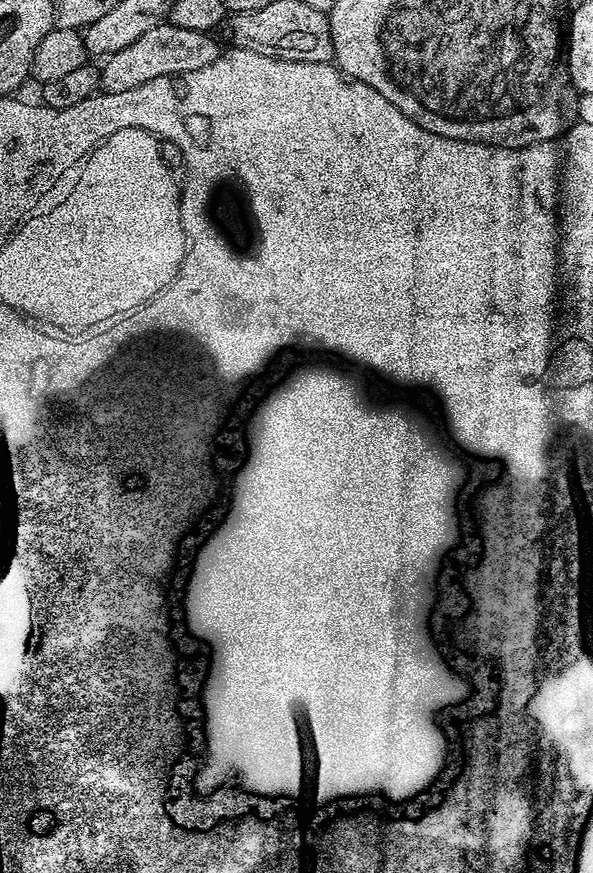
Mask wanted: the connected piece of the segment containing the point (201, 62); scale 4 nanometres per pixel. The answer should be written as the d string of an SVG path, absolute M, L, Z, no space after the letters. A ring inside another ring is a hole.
M171 22L154 26L154 30L146 30L142 38L130 42L130 46L118 50L118 54L103 61L100 87L110 94L118 94L122 90L134 90L134 86L142 86L142 82L154 82L154 78L202 70L202 66L210 66L210 62L214 62L222 54L221 45L218 40L216 45L214 37L215 35L198 30L182 30L182 26L174 26Z

